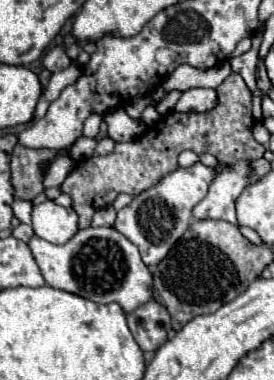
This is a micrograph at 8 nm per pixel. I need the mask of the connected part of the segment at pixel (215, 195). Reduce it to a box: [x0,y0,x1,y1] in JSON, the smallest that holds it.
[192,160,250,224]

